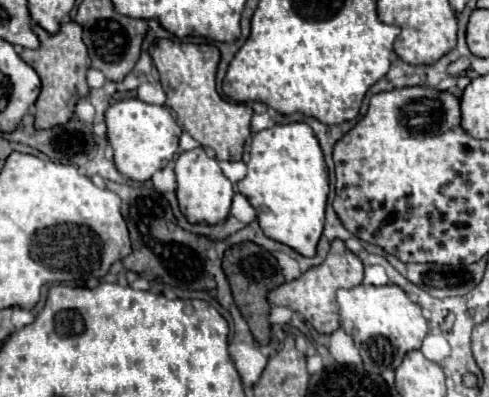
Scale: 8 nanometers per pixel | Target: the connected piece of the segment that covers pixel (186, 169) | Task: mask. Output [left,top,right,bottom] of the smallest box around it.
[176,148,246,226]

